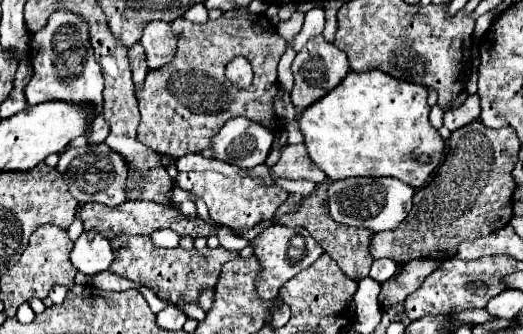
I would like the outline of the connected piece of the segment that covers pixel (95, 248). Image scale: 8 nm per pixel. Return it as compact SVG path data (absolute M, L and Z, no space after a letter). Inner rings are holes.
M90 229L82 231L82 235L74 241L70 261L80 273L96 275L100 271L110 269L114 261L114 251L106 237L102 237L96 229Z

